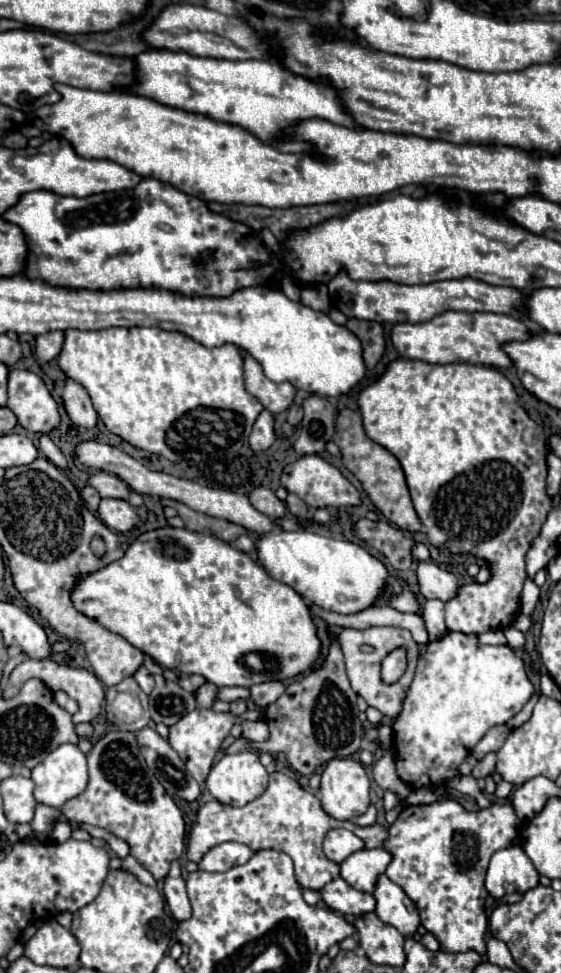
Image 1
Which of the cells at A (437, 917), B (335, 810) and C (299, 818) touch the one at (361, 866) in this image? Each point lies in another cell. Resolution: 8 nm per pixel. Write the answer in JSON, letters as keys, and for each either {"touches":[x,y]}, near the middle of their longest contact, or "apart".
{"A":{"touches":[388,860]},"B":"apart","C":{"touches":[372,848]}}

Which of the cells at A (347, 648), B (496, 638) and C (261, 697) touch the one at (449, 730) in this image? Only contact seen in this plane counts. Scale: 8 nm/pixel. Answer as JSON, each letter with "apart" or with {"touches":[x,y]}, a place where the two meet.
{"A":{"touches":[407,689]},"B":{"touches":[488,644]},"C":"apart"}

